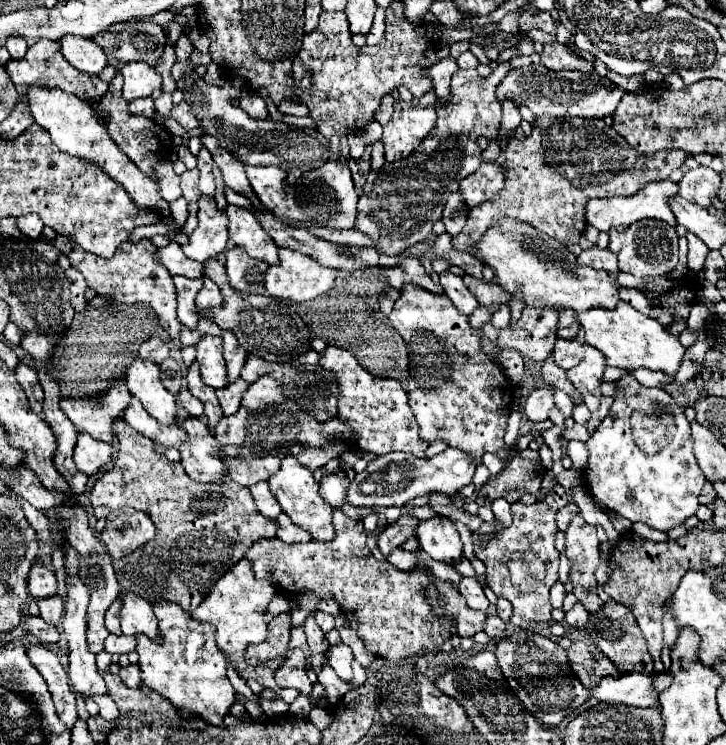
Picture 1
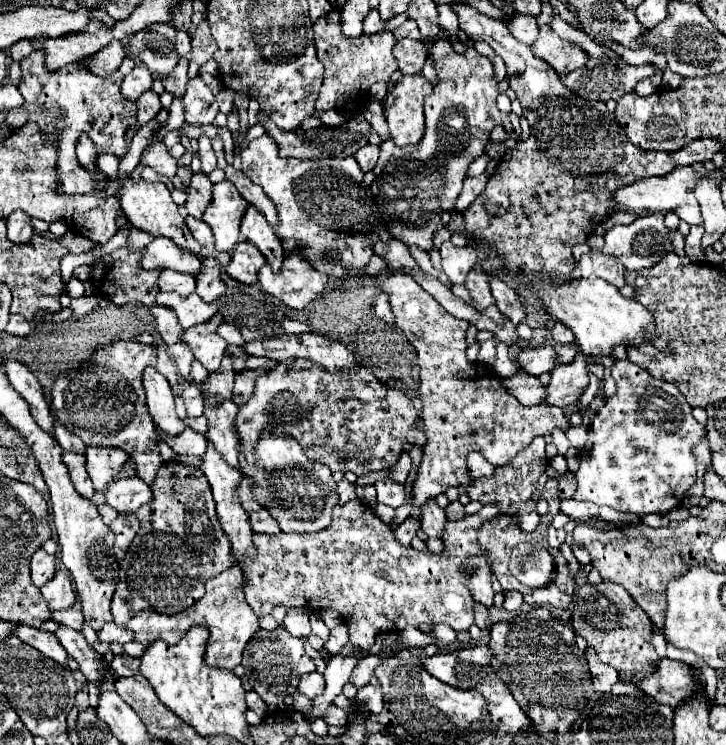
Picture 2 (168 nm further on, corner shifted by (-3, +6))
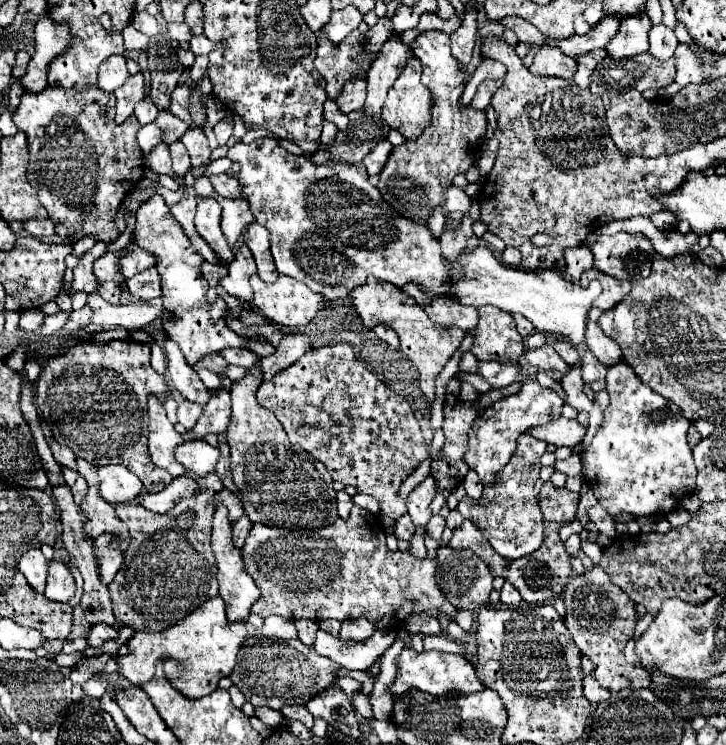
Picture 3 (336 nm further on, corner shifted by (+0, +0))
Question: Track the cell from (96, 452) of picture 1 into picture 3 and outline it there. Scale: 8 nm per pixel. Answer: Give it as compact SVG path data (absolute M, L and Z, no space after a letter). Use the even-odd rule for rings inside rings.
M103 465L97 467L97 473L101 481L101 497L111 505L135 499L143 489L139 477L135 477L125 465Z

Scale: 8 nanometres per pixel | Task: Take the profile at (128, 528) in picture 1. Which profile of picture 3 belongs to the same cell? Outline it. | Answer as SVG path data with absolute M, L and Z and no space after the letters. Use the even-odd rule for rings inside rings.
M103 533L101 537L95 539L97 543L97 559L99 559L99 573L101 573L101 581L103 583L111 583L115 573L119 571L121 563L123 563L123 551L117 547L111 547L111 543L115 541L115 535L111 533Z

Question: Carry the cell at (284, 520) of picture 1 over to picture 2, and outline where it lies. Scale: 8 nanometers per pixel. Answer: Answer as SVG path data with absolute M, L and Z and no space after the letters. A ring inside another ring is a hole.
M266 509L250 513L250 525L252 525L254 533L270 533L270 535L278 535L280 533L276 521L272 521L272 517L268 517Z

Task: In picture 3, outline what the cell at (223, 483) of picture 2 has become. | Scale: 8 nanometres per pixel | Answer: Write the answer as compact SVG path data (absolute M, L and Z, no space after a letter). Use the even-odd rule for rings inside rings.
M223 503L217 505L215 517L213 517L213 533L211 533L211 543L213 543L213 553L217 559L217 581L219 581L219 595L225 599L227 607L227 619L229 621L239 621L249 617L251 605L257 601L261 591L257 589L253 577L249 577L245 565L243 565L243 555L241 549L233 543L233 523L227 517L227 507Z

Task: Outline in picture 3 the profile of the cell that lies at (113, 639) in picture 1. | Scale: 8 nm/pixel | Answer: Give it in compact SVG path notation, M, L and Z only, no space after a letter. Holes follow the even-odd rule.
M99 623L99 625L93 625L93 627L91 627L87 639L89 639L89 645L91 645L91 647L99 647L99 645L103 645L105 641L113 641L113 639L117 639L117 637L119 637L119 631L117 631L117 629Z

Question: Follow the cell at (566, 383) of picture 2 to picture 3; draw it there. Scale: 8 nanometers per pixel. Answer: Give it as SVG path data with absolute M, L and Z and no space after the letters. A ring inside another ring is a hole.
M523 379L519 393L497 401L481 417L475 419L469 429L469 449L465 453L465 463L477 471L479 479L489 485L497 471L505 467L509 457L515 453L515 445L521 433L533 425L545 425L561 415L563 399L549 387L541 387L537 379Z

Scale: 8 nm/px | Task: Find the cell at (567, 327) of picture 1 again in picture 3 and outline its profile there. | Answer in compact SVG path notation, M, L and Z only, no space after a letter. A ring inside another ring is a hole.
M555 341L553 343L553 349L561 355L561 359L567 363L567 365L575 365L579 361L579 355L577 355L577 349L567 343L567 341Z

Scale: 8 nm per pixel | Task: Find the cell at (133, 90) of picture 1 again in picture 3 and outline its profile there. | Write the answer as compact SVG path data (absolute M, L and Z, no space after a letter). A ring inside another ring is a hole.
M143 73L131 75L117 91L117 115L115 121L123 123L129 115L133 115L133 107L137 101L141 101L145 97L145 87L143 87Z

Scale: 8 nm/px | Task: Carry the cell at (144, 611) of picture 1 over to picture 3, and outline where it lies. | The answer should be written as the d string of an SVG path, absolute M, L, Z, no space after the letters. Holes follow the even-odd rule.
M221 595L205 601L197 611L187 615L183 621L177 625L171 625L163 631L137 631L129 641L129 653L125 657L117 657L119 663L119 675L131 681L133 685L143 685L153 677L155 671L155 661L161 657L167 657L165 665L165 675L177 687L183 695L191 699L199 699L203 695L209 695L211 691L217 689L219 679L229 677L237 653L241 649L241 643L245 641L247 635L247 621L237 621L229 623L225 615L225 601Z

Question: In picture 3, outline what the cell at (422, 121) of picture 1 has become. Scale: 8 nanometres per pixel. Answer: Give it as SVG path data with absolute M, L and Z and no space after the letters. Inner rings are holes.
M413 57L399 79L387 93L387 101L383 105L385 123L399 131L405 139L417 139L423 129L429 125L431 115L431 95L425 85L419 81L421 77L421 61Z

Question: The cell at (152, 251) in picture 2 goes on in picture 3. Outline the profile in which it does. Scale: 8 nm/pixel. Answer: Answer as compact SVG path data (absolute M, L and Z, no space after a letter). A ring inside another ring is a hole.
M133 245L133 249L127 257L119 259L119 267L121 267L125 279L129 279L129 277L133 277L133 275L137 275L149 267L155 267L155 265L157 265L157 257L153 253L143 251L137 245Z

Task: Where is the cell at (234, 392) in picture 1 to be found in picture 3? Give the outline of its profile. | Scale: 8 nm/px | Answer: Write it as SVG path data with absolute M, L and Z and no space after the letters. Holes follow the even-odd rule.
M287 335L277 347L275 352L261 359L261 369L263 369L263 379L271 379L277 371L289 367L295 363L301 355L305 355L311 349L311 343L305 335Z

